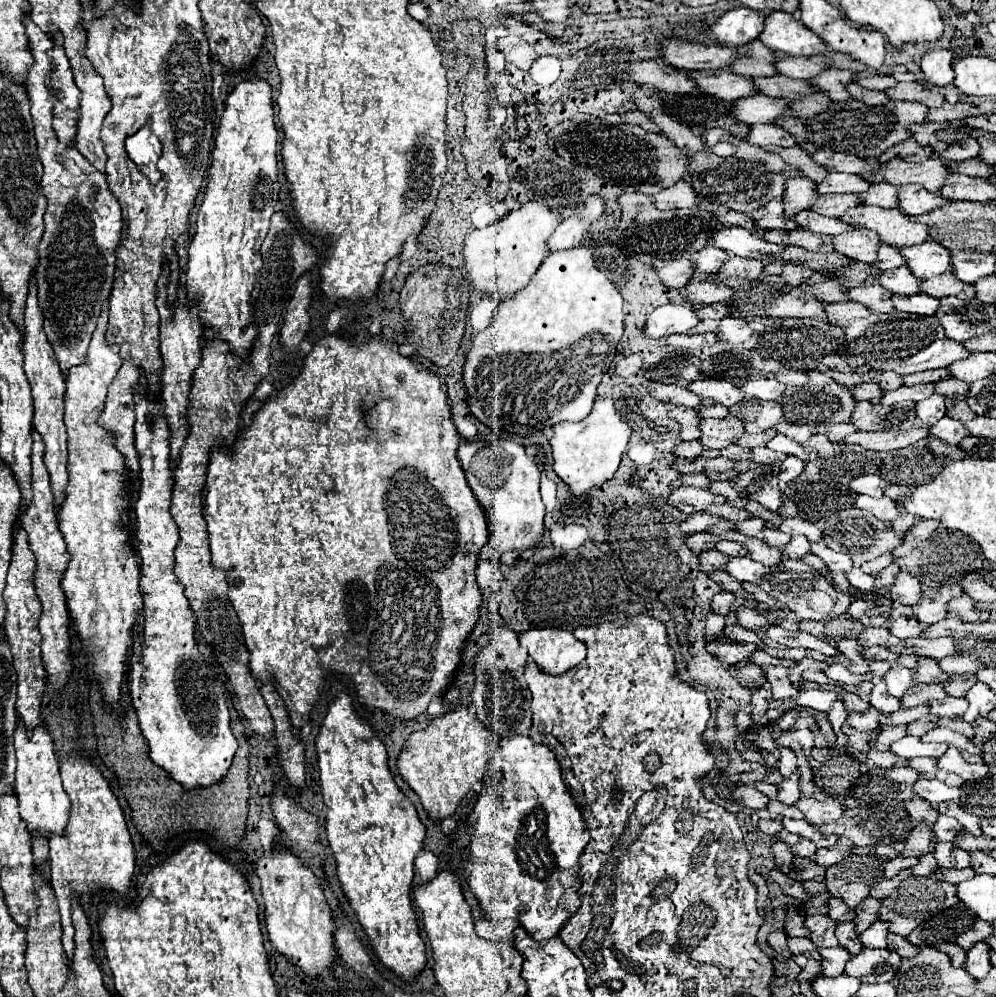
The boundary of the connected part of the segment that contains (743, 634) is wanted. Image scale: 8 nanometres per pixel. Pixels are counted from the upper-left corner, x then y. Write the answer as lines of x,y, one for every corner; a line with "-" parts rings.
726,625
726,637
728,639
732,639
732,641
746,641
746,643
756,643
760,649
764,649
764,651
772,651
772,647
768,647
754,631
750,631
750,629
746,629
746,627
742,627
742,625

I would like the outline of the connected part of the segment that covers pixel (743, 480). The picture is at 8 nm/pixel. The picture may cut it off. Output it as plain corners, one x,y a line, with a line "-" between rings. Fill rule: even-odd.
760,465
754,471
746,471
734,479
738,489
762,503
766,509
780,509
782,507
782,489
778,485
778,471
772,465

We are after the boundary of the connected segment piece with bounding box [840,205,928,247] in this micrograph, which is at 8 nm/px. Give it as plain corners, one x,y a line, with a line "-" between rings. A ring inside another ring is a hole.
860,205
846,211
842,217
846,223
858,223
866,229
872,229
888,245
910,247
928,241
928,227
916,223
916,217
902,213
900,209
882,209

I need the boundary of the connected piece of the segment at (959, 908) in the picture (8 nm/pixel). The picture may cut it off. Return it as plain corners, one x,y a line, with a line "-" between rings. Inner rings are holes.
958,903
956,907
940,911
930,921
916,927
908,935
908,941
916,947
936,945
936,949
946,951
952,957
952,965
964,967
966,951
956,943
956,937
968,931
974,925
974,921
976,921
976,913
970,907
964,907
964,903

